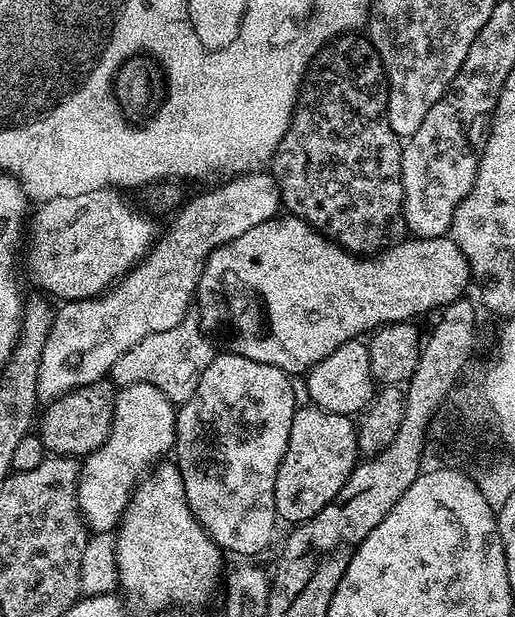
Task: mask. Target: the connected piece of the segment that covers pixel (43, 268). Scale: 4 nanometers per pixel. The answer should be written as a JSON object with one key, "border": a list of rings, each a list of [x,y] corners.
{"border":[[[105,187],[35,206],[30,217],[32,250],[28,253],[28,265],[45,294],[53,293],[61,302],[89,301],[107,293],[148,254],[157,240],[158,229],[146,214],[132,209],[124,197],[127,196],[121,190]]]}

